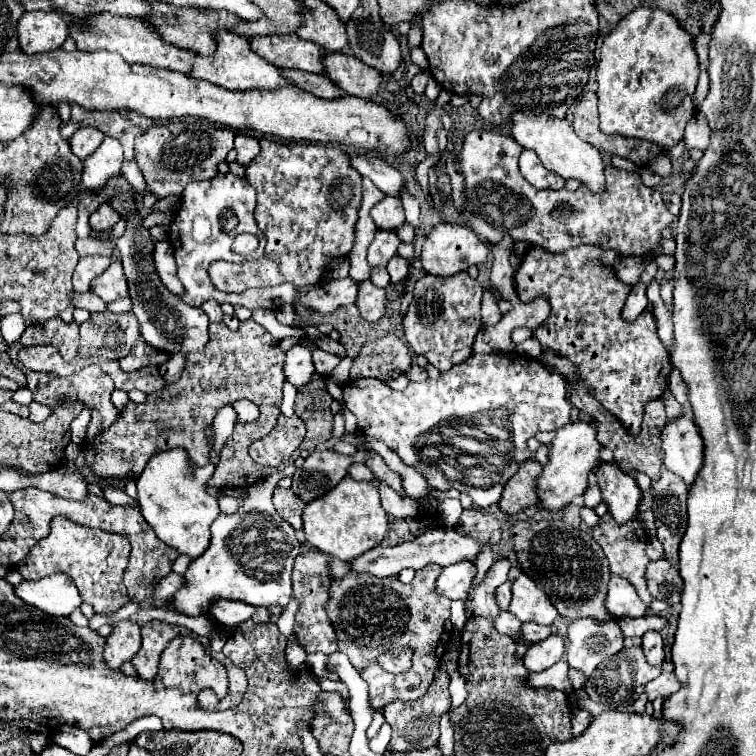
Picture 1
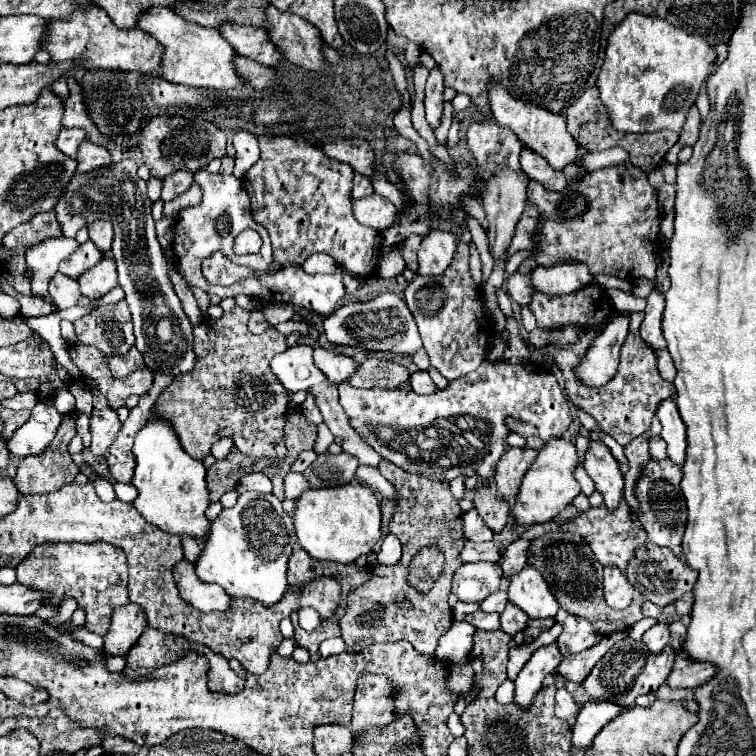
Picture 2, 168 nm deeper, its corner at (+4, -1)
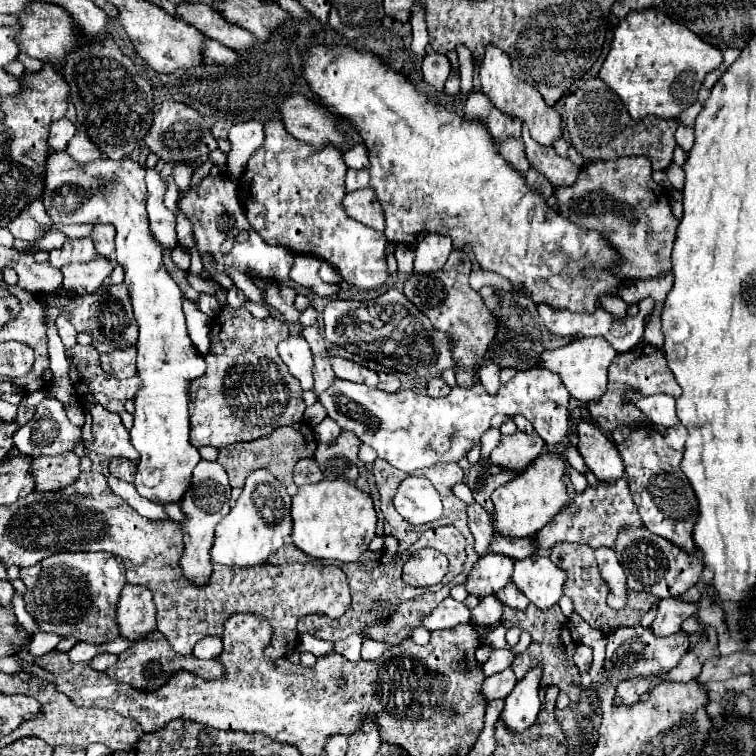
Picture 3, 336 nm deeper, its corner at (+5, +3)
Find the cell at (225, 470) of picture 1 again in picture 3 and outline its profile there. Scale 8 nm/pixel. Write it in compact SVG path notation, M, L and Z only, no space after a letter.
M302 422L302 424L294 424L294 426L284 426L274 430L270 436L266 438L258 438L254 442L238 442L226 448L218 450L218 462L224 466L224 470L230 476L230 486L244 486L244 480L250 472L258 470L258 468L270 468L270 472L274 472L274 476L278 476L278 480L282 480L282 484L290 486L292 484L292 472L298 460L302 458L310 458L314 456L316 450L316 438L314 438L314 430L310 424Z

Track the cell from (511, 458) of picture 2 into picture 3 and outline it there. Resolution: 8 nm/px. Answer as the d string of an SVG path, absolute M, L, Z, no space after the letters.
M516 430L510 436L502 436L490 458L494 458L494 464L502 464L504 468L520 472L530 464L530 460L536 460L542 454L542 446L544 440L536 432L526 434Z

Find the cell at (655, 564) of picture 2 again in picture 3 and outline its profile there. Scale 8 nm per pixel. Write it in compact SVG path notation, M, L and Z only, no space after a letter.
M644 526L622 528L622 532L616 538L614 550L626 572L628 588L650 592L660 600L684 594L688 588L692 588L698 582L704 570L700 556L694 556L694 554L688 556L686 552L682 552L682 548L678 548L676 544L670 544L670 540L662 536L654 536L654 532L646 532Z

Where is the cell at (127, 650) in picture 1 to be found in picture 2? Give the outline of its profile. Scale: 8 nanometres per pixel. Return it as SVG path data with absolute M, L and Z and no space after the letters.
M125 604L123 608L115 608L111 618L111 628L105 634L105 646L103 646L105 654L125 656L139 640L145 628L147 620L137 604Z

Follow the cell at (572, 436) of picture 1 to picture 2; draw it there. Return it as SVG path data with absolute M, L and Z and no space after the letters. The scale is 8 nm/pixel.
M551 438L539 452L537 460L531 464L531 468L527 470L523 484L521 484L521 492L515 498L513 504L513 514L517 524L545 524L551 522L565 506L569 506L573 502L573 498L581 492L579 490L579 482L575 480L573 472L579 464L579 454L575 448L573 440L567 438Z

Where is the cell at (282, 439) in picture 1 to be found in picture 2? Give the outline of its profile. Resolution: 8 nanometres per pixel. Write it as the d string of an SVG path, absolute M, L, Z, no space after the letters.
M235 306L231 312L225 312L219 320L205 318L201 324L197 324L193 328L195 354L197 354L195 368L191 372L175 376L173 384L163 390L163 394L159 396L157 404L151 410L149 420L157 420L157 418L169 420L183 450L197 460L203 460L209 454L211 446L223 436L231 436L235 446L243 454L253 458L281 460L287 456L283 426L285 426L285 414L291 412L291 394L279 384L277 376L269 368L271 358L287 348L285 336L275 328L255 336L247 328L247 318L249 318L247 310Z

